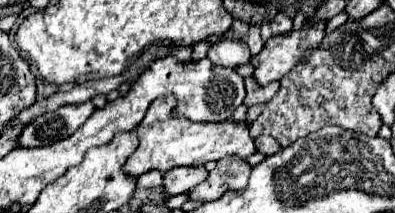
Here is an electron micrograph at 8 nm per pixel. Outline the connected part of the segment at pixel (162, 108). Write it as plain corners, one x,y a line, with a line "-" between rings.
167,96
165,100
155,100
149,106
145,118
137,126
139,146
123,166
125,174
137,178
149,170
167,172
177,166
205,166
209,160
221,160
229,154
247,158
257,150
245,122
235,124
233,120
225,120
225,124
193,124
189,120
173,118
171,108
173,96

